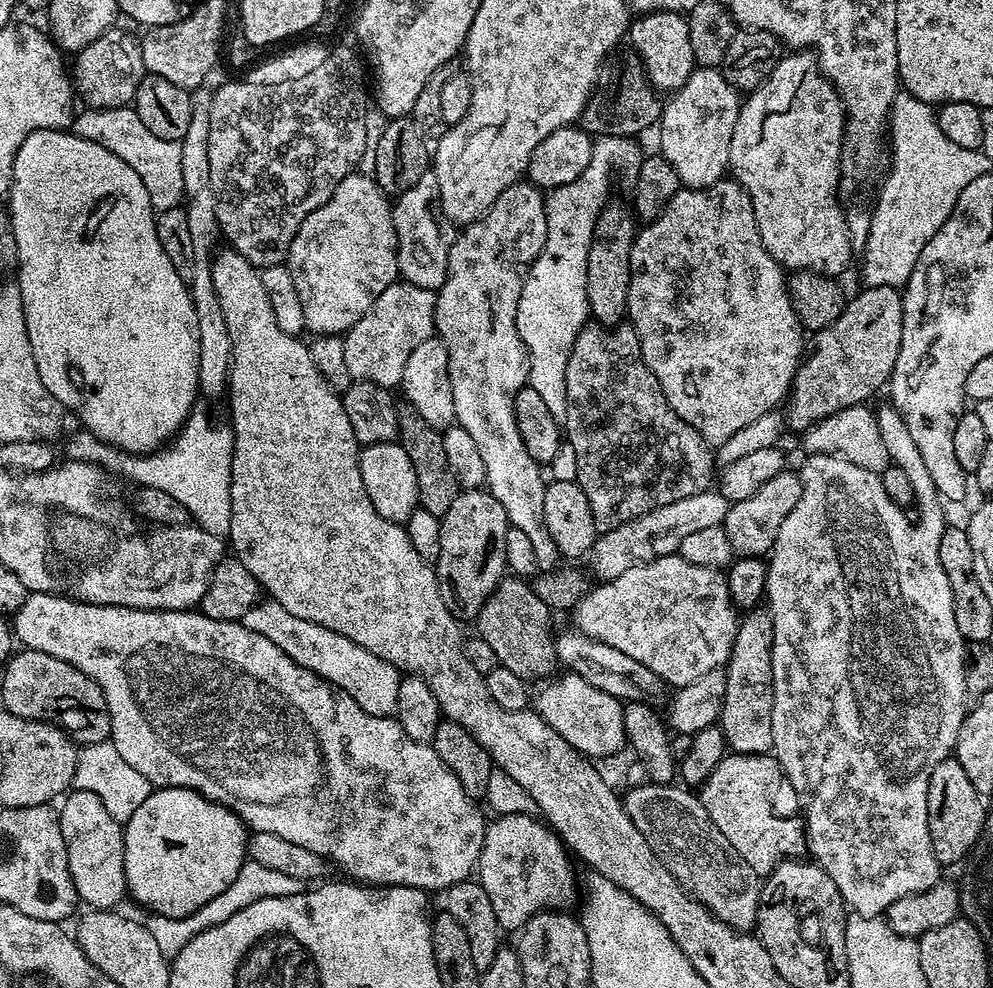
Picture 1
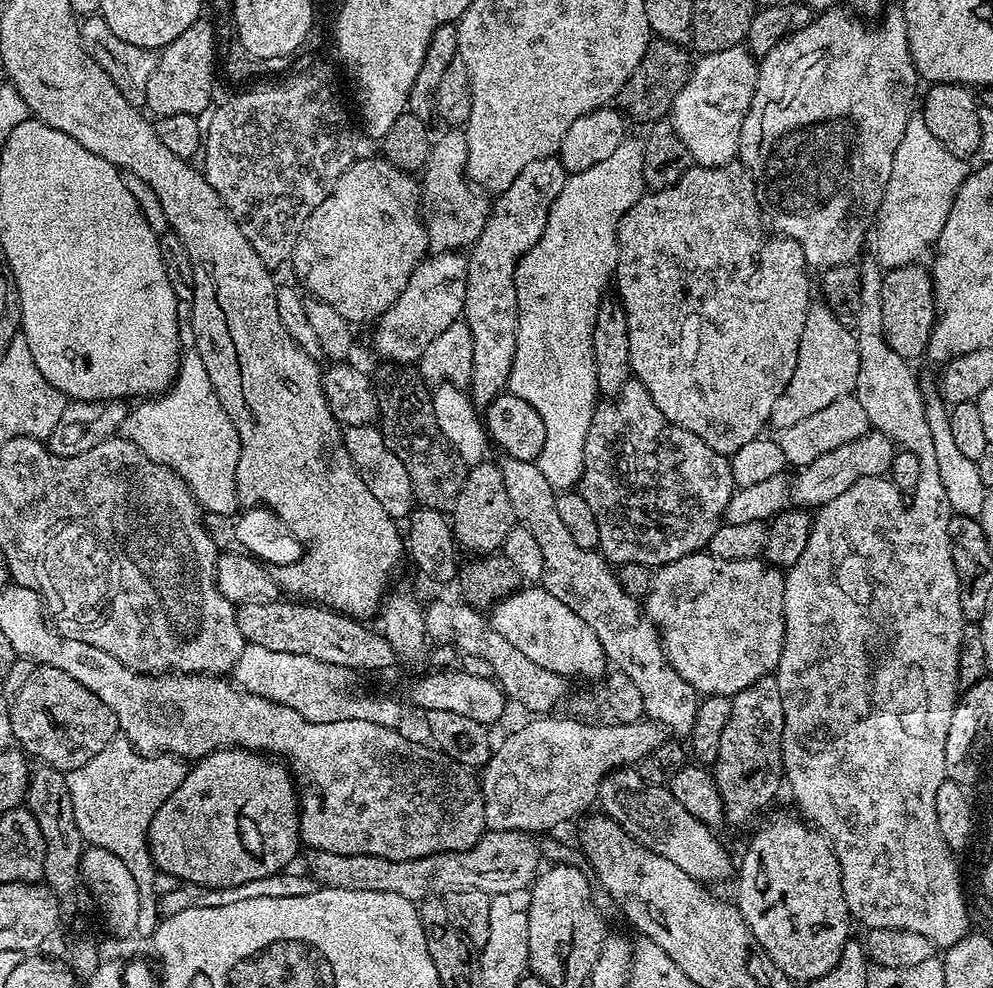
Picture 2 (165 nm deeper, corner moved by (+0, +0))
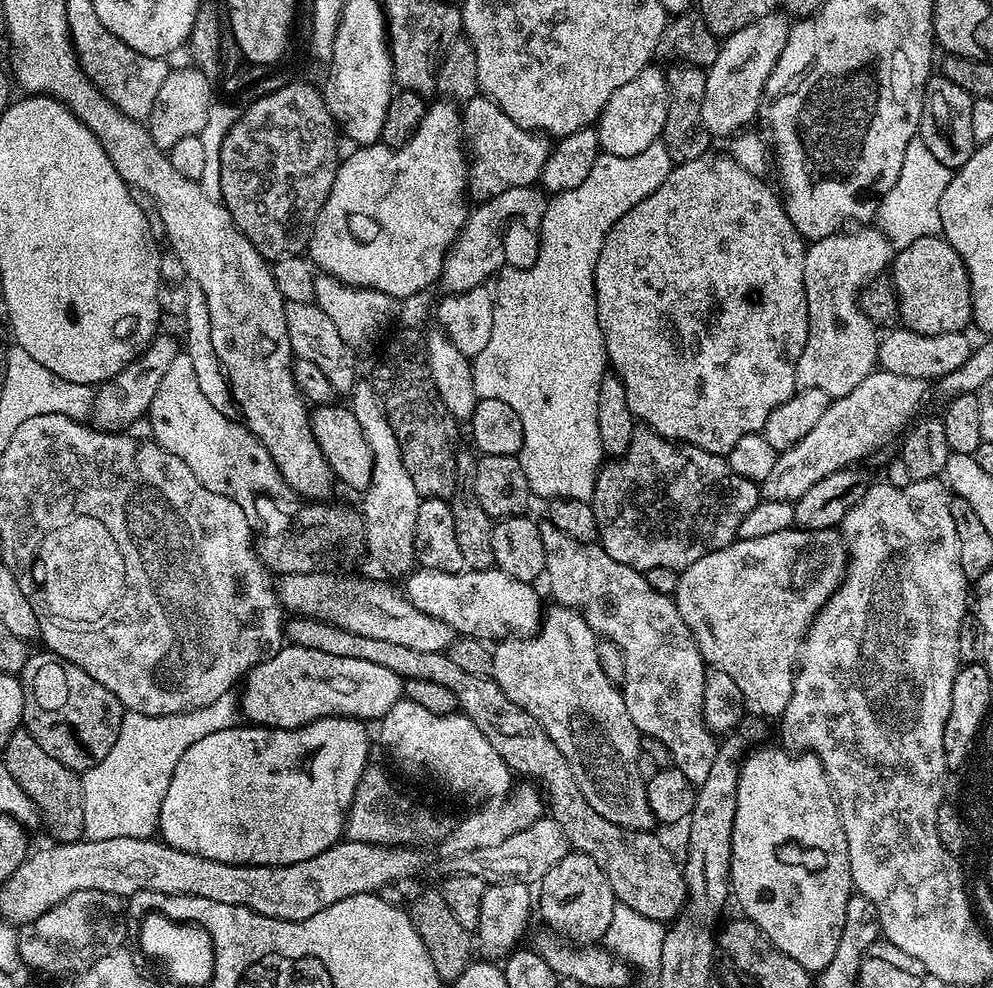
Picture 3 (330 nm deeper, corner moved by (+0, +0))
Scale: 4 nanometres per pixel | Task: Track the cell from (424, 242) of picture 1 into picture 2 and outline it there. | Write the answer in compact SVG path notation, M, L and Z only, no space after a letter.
M448 130L437 144L435 141L431 145L428 162L422 169L420 210L428 231L428 247L433 253L467 249L475 244L486 226L490 211L489 197L473 187L466 175L467 171L468 142L464 133Z

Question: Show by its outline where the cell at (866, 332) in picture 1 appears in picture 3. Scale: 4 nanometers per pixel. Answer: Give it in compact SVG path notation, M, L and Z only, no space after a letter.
M943 235L918 238L892 257L890 275L900 303L899 323L918 334L964 332L972 324L970 278L958 250Z

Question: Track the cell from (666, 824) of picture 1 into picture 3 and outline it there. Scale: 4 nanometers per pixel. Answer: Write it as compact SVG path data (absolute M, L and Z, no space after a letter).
M553 603L552 609L543 613L540 630L535 636L523 638L505 638L491 649L493 656L493 672L491 677L502 686L502 694L510 698L530 718L538 722L550 734L550 742L562 750L562 758L570 762L570 774L574 774L574 782L578 782L578 790L610 822L630 830L651 832L658 822L650 810L648 801L648 785L645 773L640 773L641 733L634 726L634 718L630 718L630 710L626 710L623 691L606 678L602 665L598 663L598 637L594 629L585 622L583 616L574 608L565 604Z

